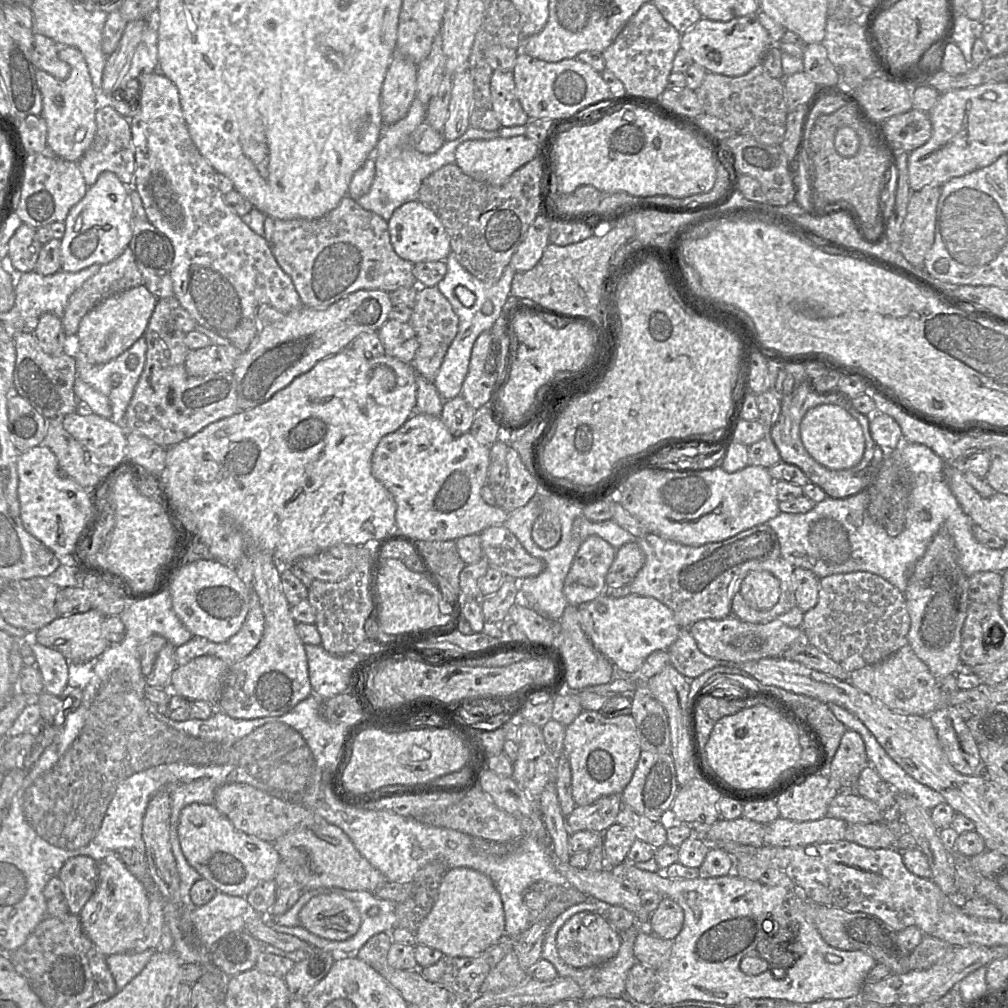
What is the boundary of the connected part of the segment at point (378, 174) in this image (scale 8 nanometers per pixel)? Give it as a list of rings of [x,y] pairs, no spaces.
[[[419,100],[413,101],[407,115],[392,125],[383,123],[380,139],[373,153],[375,177],[367,194],[356,200],[365,210],[371,211],[386,222],[393,212],[404,203],[418,200],[419,189],[424,179],[441,167],[455,163],[457,147],[468,140],[490,140],[499,137],[498,131],[486,131],[481,128],[469,127],[459,138],[445,141],[442,147],[433,154],[423,154],[411,144],[411,134],[420,123],[425,121],[426,107]]]

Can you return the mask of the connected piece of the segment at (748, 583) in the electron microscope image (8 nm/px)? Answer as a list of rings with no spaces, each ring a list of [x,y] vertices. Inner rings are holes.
[[[752,571],[744,578],[739,592],[751,608],[767,610],[779,600],[780,583],[770,572]]]

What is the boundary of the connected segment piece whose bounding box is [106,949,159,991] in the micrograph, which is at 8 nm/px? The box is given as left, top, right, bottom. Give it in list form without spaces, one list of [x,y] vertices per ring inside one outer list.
[[[159,949],[107,955],[106,962],[115,980],[117,991],[123,989],[144,969],[155,950]]]

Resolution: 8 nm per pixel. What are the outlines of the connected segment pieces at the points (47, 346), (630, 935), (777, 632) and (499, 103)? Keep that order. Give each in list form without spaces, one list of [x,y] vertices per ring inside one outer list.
[[[45,313],[39,318],[34,333],[43,351],[51,356],[59,356],[71,345],[61,319],[52,313]]]
[[[590,899],[586,902],[569,907],[568,909],[563,911],[561,914],[559,914],[551,922],[547,930],[543,947],[542,947],[541,958],[552,963],[554,967],[556,968],[558,975],[560,977],[572,978],[577,983],[579,983],[584,989],[585,999],[592,999],[598,996],[604,996],[608,998],[619,998],[619,997],[625,996],[626,978],[627,978],[628,972],[631,969],[631,967],[637,962],[634,956],[634,941],[636,938],[636,934],[634,930],[637,929],[637,931],[639,931],[639,926],[637,924],[634,925],[629,930],[621,933],[622,944],[617,954],[610,961],[601,964],[600,970],[596,972],[594,976],[592,976],[593,970],[572,967],[566,964],[559,956],[557,945],[556,945],[557,932],[565,924],[565,922],[569,918],[571,918],[573,915],[584,912],[584,911],[602,913],[602,908],[603,908],[603,905],[601,905],[600,903],[598,903],[597,901],[593,899]]]
[[[733,615],[723,619],[703,619],[688,628],[699,650],[721,662],[743,663],[763,658],[782,657],[794,644],[810,643],[801,627],[772,627],[768,623],[750,623],[739,620]]]
[[[494,70],[490,81],[491,109],[501,127],[526,125],[528,116],[516,95],[512,72]]]

